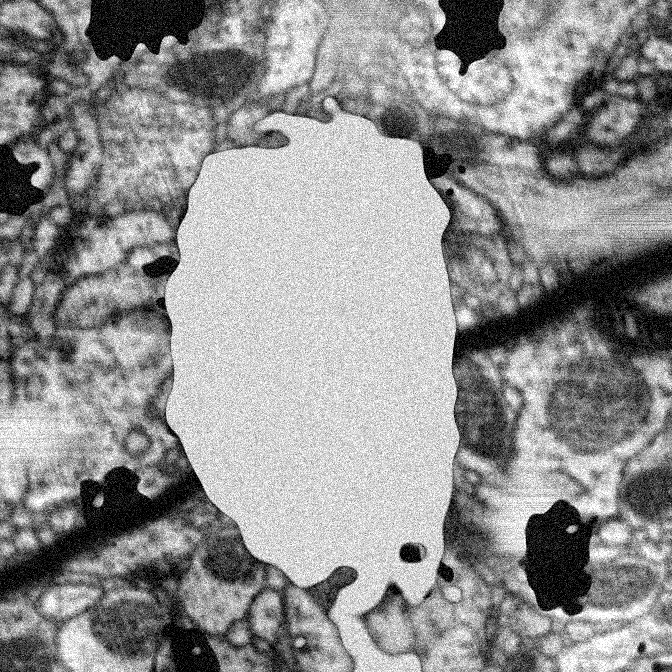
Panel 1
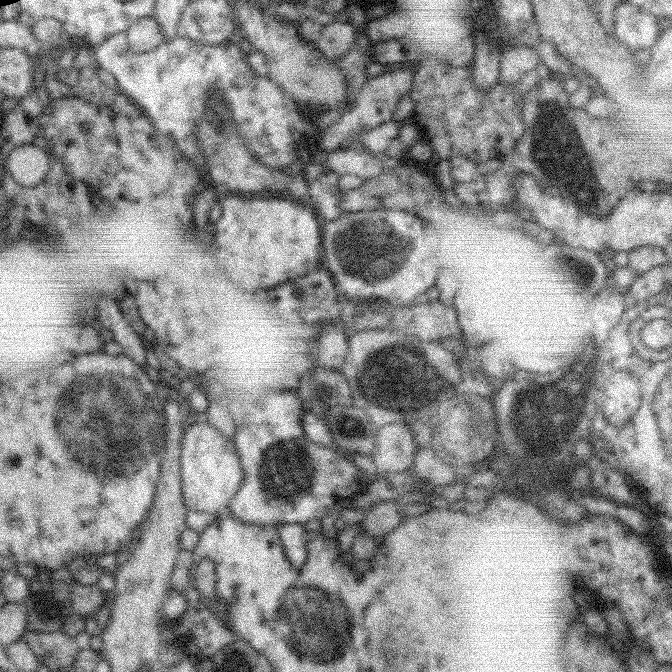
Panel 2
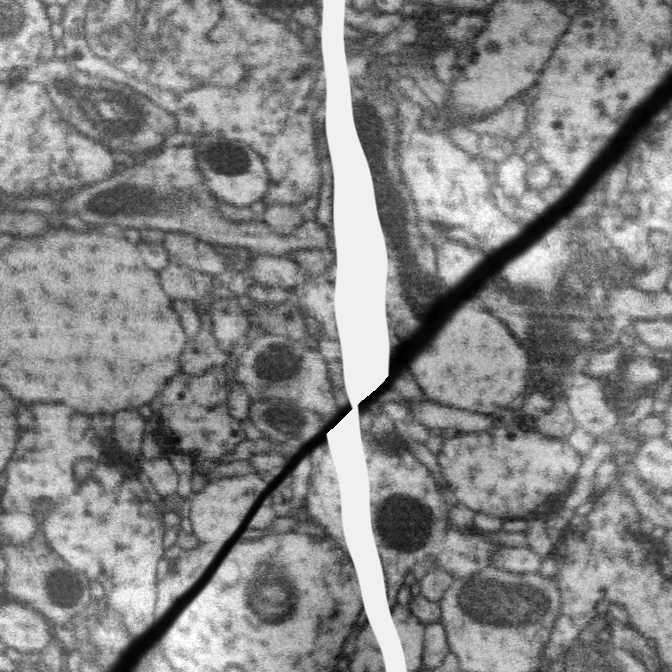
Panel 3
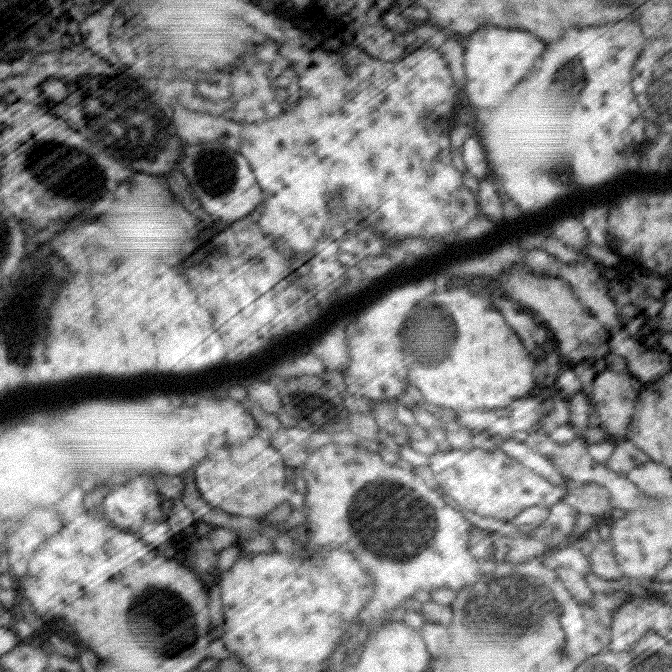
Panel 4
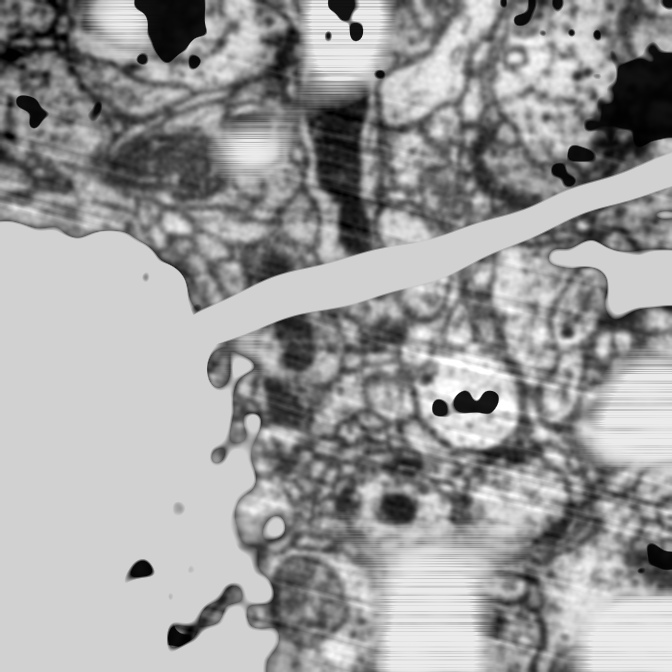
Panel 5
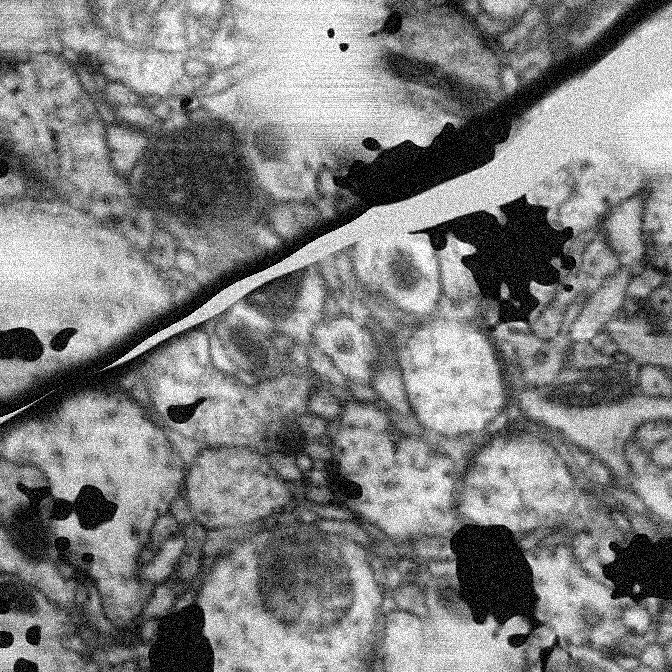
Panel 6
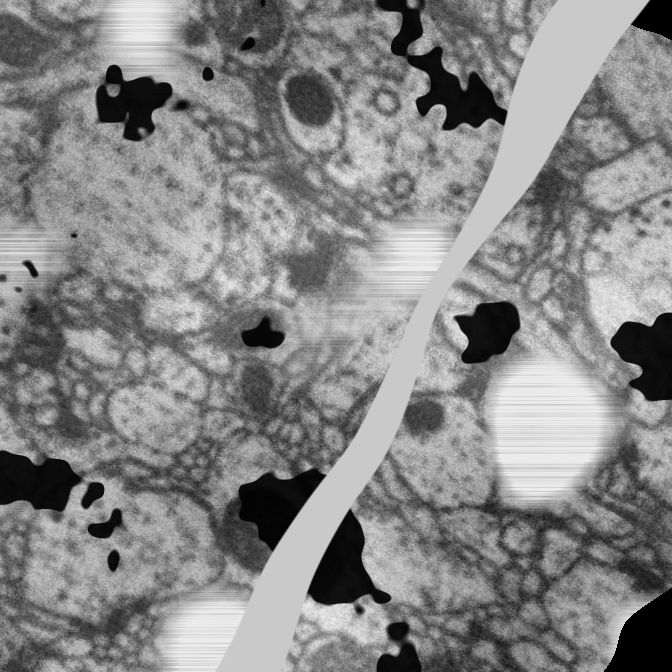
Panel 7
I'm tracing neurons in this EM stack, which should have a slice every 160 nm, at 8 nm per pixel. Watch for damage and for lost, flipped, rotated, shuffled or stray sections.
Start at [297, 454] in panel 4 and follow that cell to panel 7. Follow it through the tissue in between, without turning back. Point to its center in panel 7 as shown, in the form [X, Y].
[218, 425]

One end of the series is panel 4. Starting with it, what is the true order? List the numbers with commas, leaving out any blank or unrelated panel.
4, 7, 3, 5, 6, 2, 1

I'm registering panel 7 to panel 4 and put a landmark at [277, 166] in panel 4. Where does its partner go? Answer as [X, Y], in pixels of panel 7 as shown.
[358, 127]

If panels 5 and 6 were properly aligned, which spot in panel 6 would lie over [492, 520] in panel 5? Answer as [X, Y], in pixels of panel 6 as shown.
[488, 509]

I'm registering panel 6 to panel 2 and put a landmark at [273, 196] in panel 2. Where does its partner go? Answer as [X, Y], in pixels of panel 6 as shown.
[487, 365]

